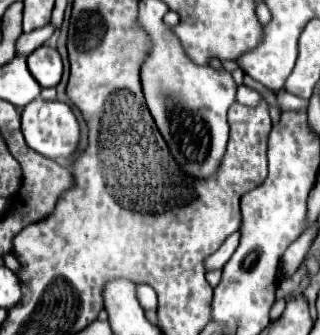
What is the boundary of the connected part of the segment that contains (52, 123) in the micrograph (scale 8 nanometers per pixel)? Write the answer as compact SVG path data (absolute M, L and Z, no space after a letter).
M35 98L31 104L27 104L21 112L21 130L29 148L53 160L71 156L79 142L79 122L71 108L59 100L47 102L43 98Z

